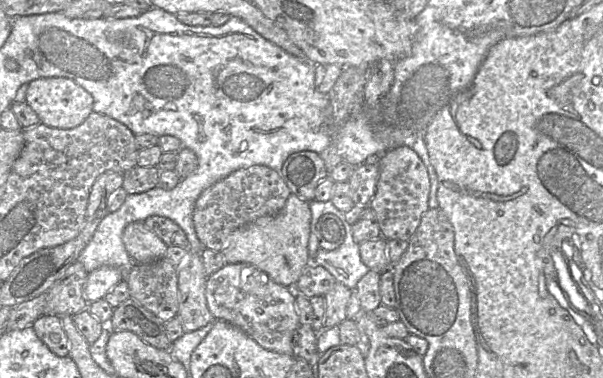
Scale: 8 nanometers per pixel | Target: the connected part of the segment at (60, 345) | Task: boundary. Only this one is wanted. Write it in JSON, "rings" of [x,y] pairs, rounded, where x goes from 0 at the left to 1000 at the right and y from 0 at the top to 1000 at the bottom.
{"rings":[[[70,833],[51,860],[63,894],[95,942],[114,942],[114,902],[101,860],[101,839]]]}

